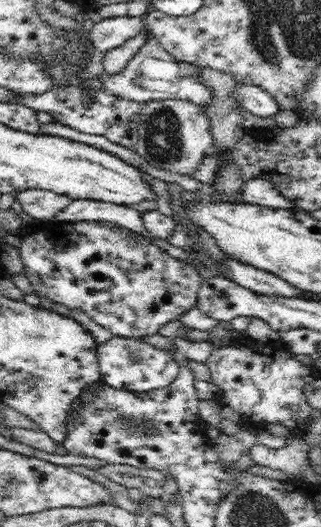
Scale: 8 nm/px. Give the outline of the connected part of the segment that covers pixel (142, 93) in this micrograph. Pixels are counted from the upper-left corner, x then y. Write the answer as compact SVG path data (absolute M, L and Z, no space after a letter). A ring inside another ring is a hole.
M149 35L143 48L133 56L123 71L111 76L104 74L99 79L111 94L138 103L148 103L152 100L183 99L207 108L212 99L212 92L208 86L200 83L199 73L199 67L189 63L180 63L163 50L153 35Z

